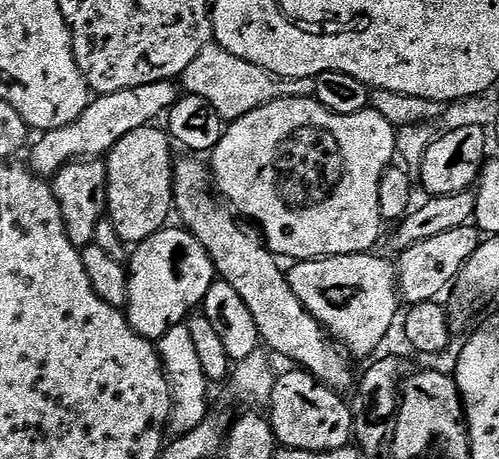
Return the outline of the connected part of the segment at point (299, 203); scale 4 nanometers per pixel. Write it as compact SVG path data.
M284 96L280 100L258 106L258 110L250 110L250 114L231 121L225 127L218 146L210 153L210 176L214 181L215 191L241 217L249 216L264 231L263 243L277 258L283 258L285 261L288 259L288 262L299 262L320 260L323 256L353 256L359 252L371 253L375 249L372 247L375 246L376 239L380 236L380 227L382 227L378 210L378 182L382 182L382 174L397 159L396 133L397 129L393 128L390 122L386 122L386 118L382 118L382 114L375 110L365 110L358 114L338 114L322 106L319 100L311 96Z

